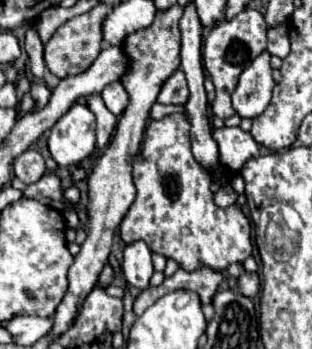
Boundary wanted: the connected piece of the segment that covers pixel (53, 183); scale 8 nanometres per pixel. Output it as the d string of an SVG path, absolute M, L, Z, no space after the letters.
M53 172L45 174L39 182L27 186L25 190L29 196L25 198L51 198L55 202L63 202L63 190L61 190L61 178Z

